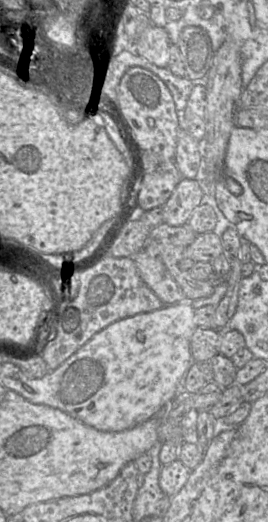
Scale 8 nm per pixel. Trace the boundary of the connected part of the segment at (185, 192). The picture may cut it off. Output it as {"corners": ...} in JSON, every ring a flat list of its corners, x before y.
{"corners":[[182,178,162,207,163,223,172,227,186,225,192,213,202,203,203,192,198,182]]}

